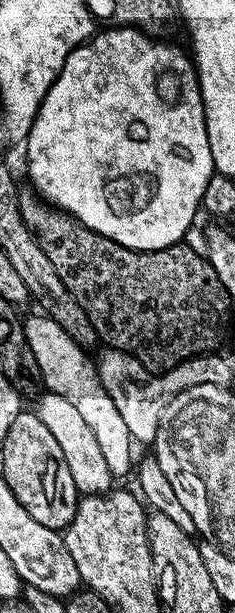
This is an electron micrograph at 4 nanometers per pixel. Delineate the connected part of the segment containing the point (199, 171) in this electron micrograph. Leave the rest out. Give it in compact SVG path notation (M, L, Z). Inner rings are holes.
M107 27L104 29L107 29L104 33L97 34L98 32L96 32L90 39L84 40L82 43L76 44L74 48L72 48L71 54L63 61L63 67L59 70L59 76L56 77L53 84L49 87L45 99L39 105L39 110L35 116L35 122L25 142L25 148L27 148L27 173L31 176L32 181L30 184L34 186L39 196L42 197L44 201L50 201L55 208L62 209L64 213L71 214L72 217L76 217L85 227L89 227L95 233L101 234L102 237L113 239L118 245L124 245L130 249L136 249L137 251L153 251L154 249L164 249L170 245L178 245L186 238L183 236L186 235L187 228L194 223L195 212L200 212L203 196L205 195L205 187L211 182L211 178L216 176L213 155L209 151L209 135L207 134L205 111L203 110L203 100L201 99L201 91L199 90L199 74L196 73L192 58L188 56L188 54L186 57L177 46L170 45L167 41L154 41L154 39L151 38L154 36L148 35L142 29L136 29L134 27Z

